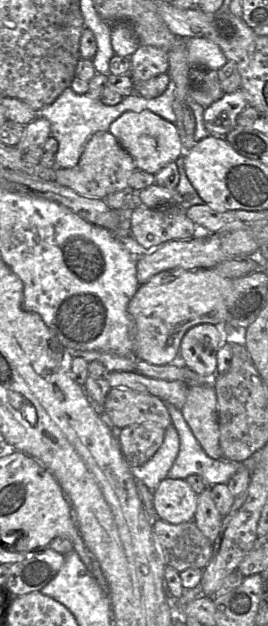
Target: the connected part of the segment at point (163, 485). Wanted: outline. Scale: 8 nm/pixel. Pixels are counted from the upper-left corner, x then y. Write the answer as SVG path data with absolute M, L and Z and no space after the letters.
M166 478L152 491L152 496L157 518L170 524L194 520L198 494L186 480Z

